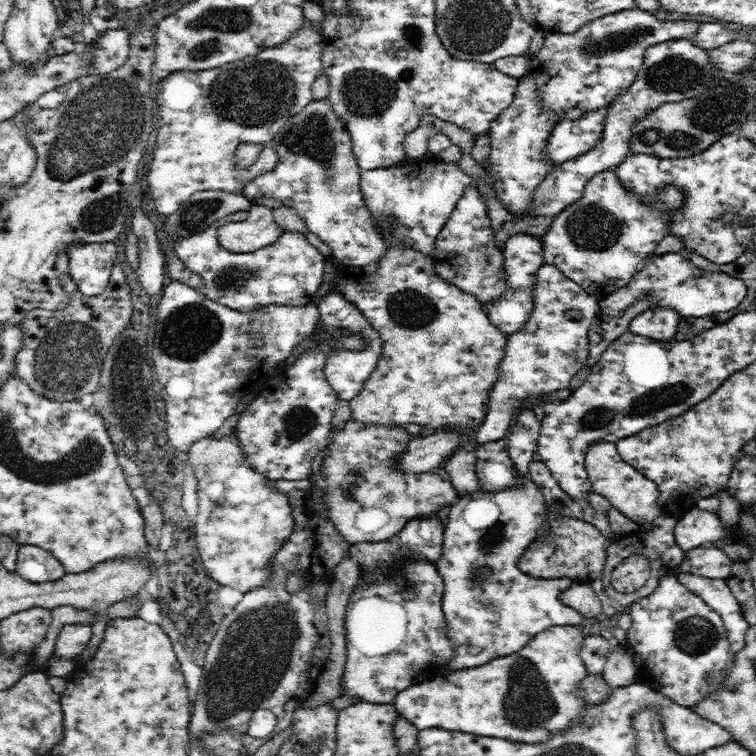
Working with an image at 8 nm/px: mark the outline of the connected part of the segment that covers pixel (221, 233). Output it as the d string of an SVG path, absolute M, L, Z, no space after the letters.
M253 204L248 211L249 215L243 221L229 222L218 229L218 240L226 250L236 253L252 252L271 245L284 234L285 230L276 224L270 207Z

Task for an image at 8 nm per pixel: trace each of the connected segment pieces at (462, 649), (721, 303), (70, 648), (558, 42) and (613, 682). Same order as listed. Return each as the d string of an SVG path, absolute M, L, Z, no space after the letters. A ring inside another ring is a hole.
M520 408L516 416L516 425L508 430L508 456L514 462L517 471L517 484L507 490L496 493L480 491L464 494L451 505L448 521L443 533L442 556L435 562L444 581L442 600L443 616L446 621L447 638L453 646L450 662L441 674L482 666L492 659L514 654L523 649L538 633L551 626L580 626L583 616L574 608L560 601L560 594L568 590L574 582L571 578L534 578L519 569L520 557L529 546L538 539L547 539L547 504L541 491L530 479L530 466L533 454L537 450L541 422L533 411ZM480 568L488 568L491 573L483 581L474 581Z
M668 252L664 256L653 257L645 263L642 270L628 281L627 285L609 293L599 300L600 311L608 316L620 316L636 300L647 296L651 306L675 309L682 317L700 318L710 314L726 312L736 308L747 295L745 282L724 272L702 270L689 260L686 253Z
M66 624L60 629L53 654L56 658L78 659L90 639L90 624Z
M638 7L608 14L588 22L587 25L572 34L547 33L544 46L540 48L540 51L537 54L527 56L529 63L525 76L536 83L541 105L543 108L548 108L548 111L564 114L569 108L579 108L584 113L598 111L601 108L609 107L620 94L624 94L628 90L630 84L634 82L640 66L642 66L645 51L650 46L677 39L692 41L700 24L702 23L688 19L661 22L651 12L640 10Z
M618 647L608 655L602 675L612 690L636 683L636 665L626 647Z

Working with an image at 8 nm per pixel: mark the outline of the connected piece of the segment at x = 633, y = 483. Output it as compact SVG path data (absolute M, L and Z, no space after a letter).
M596 442L588 448L585 457L587 476L592 482L594 493L610 501L610 505L627 516L634 523L652 523L661 514L659 507L660 490L656 483L646 478L630 464L624 462L617 451L615 442Z

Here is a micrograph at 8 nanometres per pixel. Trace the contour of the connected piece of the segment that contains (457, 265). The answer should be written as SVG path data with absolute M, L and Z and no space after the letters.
M468 186L445 226L434 242L435 254L432 256L434 271L445 281L478 298L481 303L488 304L499 299L506 286L504 252L493 243L494 230L488 216L486 199L477 188Z

